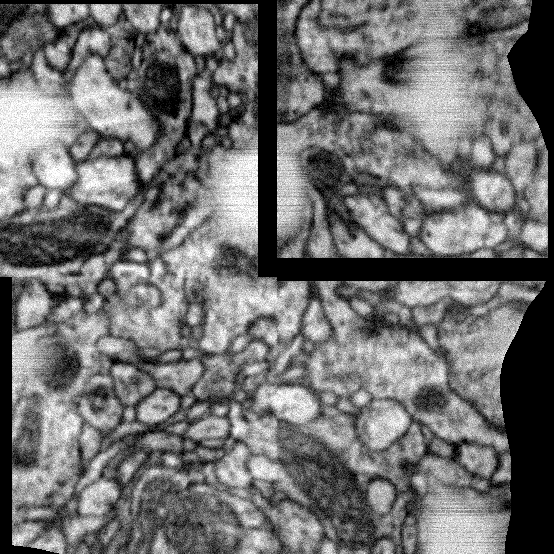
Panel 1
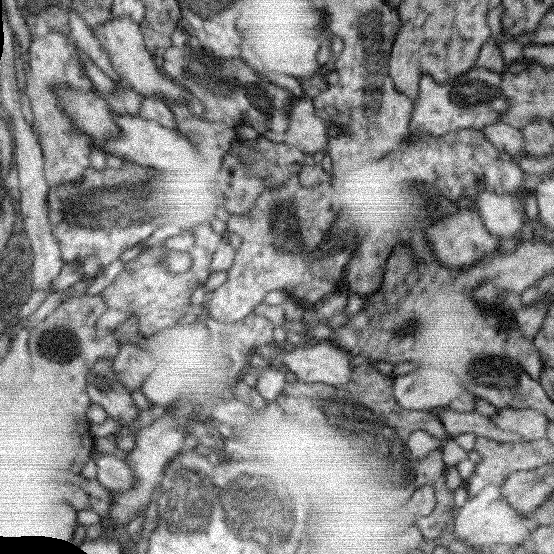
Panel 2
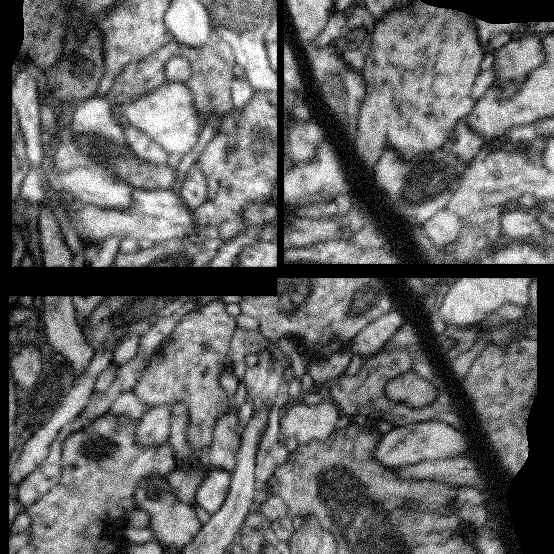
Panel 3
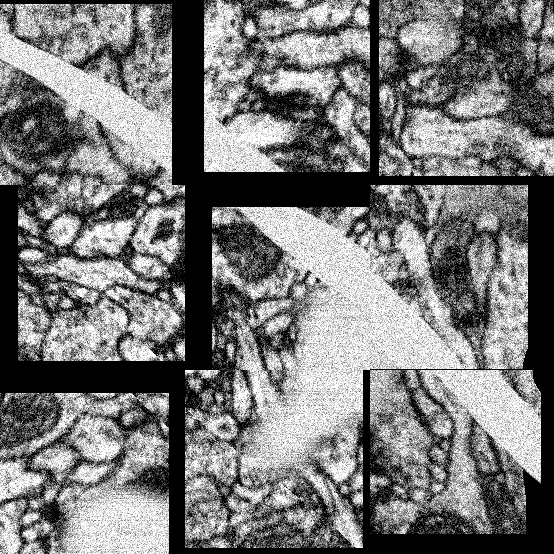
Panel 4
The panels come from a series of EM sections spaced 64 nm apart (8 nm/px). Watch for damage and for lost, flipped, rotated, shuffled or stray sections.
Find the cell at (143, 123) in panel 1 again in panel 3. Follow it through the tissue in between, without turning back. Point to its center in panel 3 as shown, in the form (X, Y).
(166, 113)

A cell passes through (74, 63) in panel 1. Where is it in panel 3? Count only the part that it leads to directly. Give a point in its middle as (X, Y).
(178, 69)

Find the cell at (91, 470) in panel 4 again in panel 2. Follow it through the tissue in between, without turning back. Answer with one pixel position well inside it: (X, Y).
(456, 423)

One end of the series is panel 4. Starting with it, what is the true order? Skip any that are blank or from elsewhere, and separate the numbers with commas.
4, 3, 2, 1

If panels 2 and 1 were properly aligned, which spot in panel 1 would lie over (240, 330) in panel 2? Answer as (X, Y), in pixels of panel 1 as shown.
(230, 361)

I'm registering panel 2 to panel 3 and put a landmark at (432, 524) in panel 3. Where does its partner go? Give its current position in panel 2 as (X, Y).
(429, 458)

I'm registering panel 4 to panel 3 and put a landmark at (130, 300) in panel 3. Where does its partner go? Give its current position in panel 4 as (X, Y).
(394, 198)

